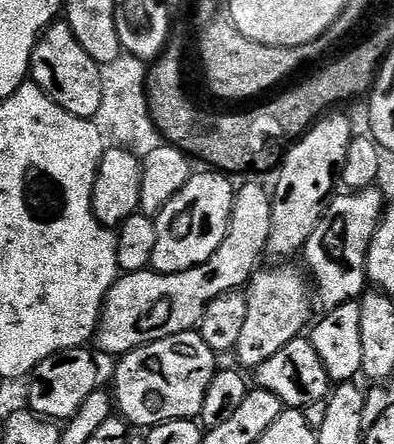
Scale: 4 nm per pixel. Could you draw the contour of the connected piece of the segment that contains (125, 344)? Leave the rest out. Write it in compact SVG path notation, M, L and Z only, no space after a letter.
M245 184L242 188L240 185L233 197L233 221L229 223L219 250L215 250L207 262L175 274L149 270L118 275L101 307L95 344L97 340L103 351L120 358L144 344L194 331L210 302L224 292L244 289L258 271L260 264L257 263L266 255L265 247L271 234L272 205L270 193L263 185Z

